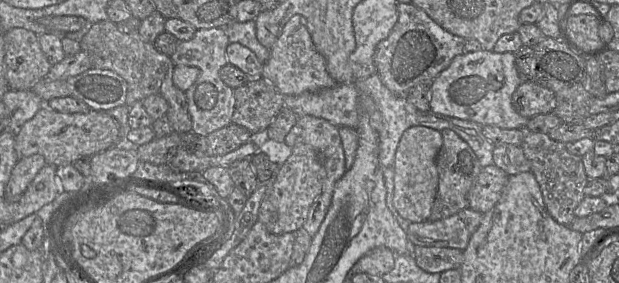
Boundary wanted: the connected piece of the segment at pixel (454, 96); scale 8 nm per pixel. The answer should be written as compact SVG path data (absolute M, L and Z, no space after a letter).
M493 50L464 52L454 57L431 84L430 111L503 129L525 130L529 118L519 115L512 105L512 95L522 83L515 64L515 53Z

